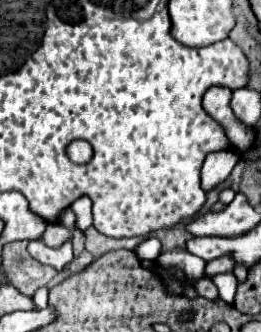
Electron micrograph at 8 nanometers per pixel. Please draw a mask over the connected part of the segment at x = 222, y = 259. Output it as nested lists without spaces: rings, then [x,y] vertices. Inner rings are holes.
[[[219,256],[219,258],[211,260],[211,262],[207,262],[205,276],[213,276],[217,272],[231,272],[233,266],[235,266],[235,260],[231,256]]]

